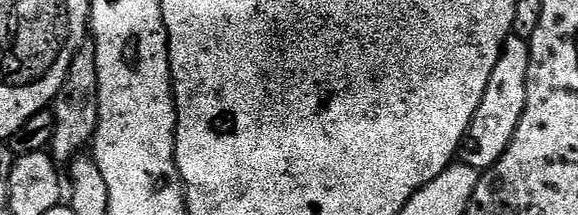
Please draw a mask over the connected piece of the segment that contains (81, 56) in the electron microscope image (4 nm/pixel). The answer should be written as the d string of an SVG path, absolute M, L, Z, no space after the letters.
M93 41L82 43L72 60L72 68L60 88L58 97L52 103L55 120L54 138L49 144L54 161L69 163L93 143L98 130L98 69L96 68L96 48Z

